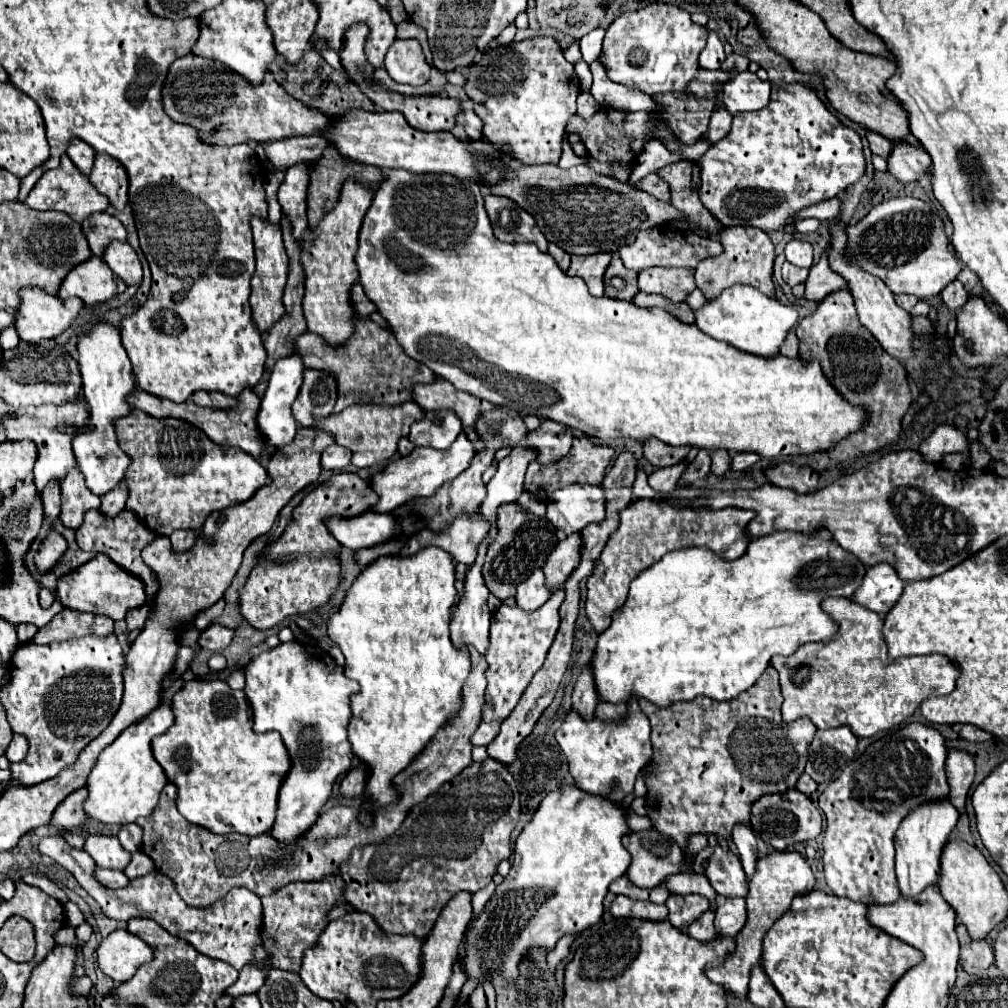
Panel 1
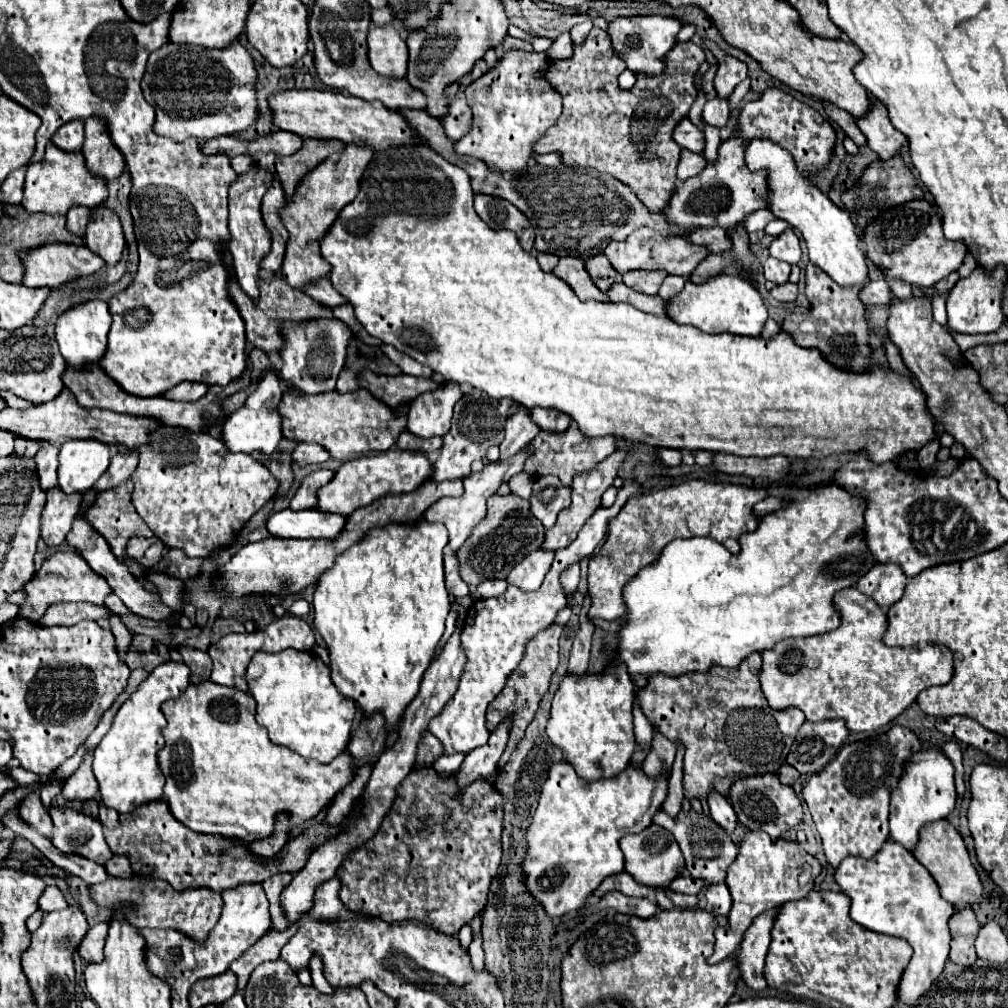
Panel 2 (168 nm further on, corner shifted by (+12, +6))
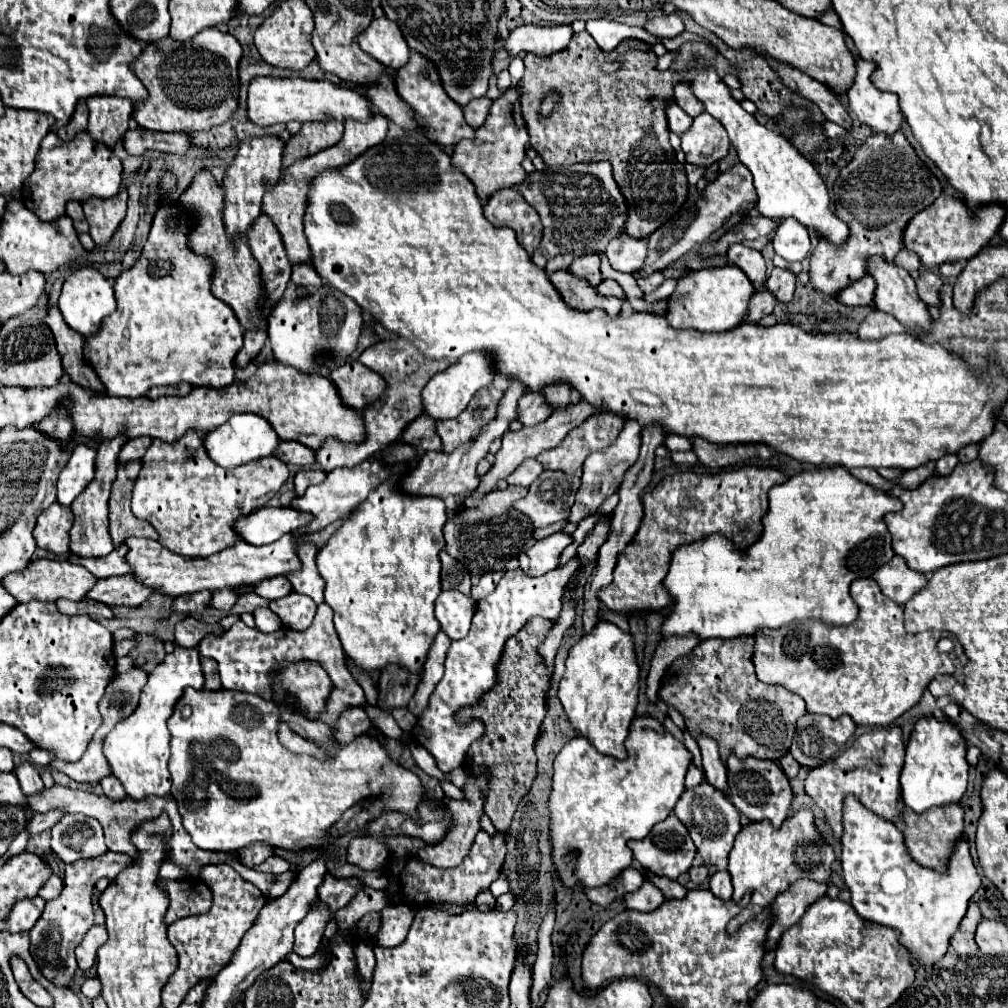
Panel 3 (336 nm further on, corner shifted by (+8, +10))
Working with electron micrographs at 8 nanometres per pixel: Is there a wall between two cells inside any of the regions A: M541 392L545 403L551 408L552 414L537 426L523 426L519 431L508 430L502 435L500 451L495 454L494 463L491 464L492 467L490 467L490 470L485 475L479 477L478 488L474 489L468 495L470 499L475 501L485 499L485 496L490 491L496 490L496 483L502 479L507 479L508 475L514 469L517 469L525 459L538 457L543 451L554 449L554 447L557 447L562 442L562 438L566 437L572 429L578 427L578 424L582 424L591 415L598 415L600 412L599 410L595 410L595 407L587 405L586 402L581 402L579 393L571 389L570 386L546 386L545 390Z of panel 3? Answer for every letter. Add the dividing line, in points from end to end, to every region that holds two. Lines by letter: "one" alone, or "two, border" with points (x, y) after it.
A: two, border (580, 402), (569, 405), (565, 409), (552, 410)

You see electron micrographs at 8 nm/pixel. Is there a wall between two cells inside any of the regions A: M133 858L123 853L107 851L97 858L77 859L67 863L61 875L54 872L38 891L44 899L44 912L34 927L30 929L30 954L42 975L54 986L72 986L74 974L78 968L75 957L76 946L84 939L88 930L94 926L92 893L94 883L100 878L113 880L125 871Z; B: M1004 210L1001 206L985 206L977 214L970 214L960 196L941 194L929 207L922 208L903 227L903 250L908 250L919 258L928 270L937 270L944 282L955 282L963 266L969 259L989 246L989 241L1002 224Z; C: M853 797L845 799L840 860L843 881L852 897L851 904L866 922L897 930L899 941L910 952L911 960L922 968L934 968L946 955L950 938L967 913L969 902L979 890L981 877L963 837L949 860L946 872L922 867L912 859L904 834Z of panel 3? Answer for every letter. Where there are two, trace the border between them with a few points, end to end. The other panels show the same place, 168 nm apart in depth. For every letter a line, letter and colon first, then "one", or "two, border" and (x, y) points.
A: two, border (61, 874), (61, 893), (45, 902)
B: two, border (963, 265), (959, 261), (944, 262), (937, 269)
C: one

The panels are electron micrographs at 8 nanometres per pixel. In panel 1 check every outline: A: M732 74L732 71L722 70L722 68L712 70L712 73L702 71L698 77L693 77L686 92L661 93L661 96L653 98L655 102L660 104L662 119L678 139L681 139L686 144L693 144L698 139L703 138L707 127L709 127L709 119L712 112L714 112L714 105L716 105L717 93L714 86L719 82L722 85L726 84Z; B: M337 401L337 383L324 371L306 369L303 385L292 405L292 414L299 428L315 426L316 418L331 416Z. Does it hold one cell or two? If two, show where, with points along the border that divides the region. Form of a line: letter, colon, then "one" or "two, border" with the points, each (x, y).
A: one
B: one

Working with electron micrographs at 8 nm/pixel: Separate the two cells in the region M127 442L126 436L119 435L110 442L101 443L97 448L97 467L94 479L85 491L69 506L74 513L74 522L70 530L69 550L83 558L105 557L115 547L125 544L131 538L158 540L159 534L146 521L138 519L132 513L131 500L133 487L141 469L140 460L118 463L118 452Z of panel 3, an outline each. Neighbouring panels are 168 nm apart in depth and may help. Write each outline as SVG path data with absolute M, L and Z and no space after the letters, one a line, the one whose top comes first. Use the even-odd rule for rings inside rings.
M119 435L110 442L101 443L101 446L97 448L97 467L94 479L69 506L74 513L74 522L69 536L69 550L74 555L83 558L98 558L105 557L114 551L115 545L109 531L108 500L117 474L118 452L126 442L126 436Z
M140 460L118 464L108 500L109 531L115 547L125 544L131 538L158 540L159 534L146 521L132 513L133 487L141 469Z

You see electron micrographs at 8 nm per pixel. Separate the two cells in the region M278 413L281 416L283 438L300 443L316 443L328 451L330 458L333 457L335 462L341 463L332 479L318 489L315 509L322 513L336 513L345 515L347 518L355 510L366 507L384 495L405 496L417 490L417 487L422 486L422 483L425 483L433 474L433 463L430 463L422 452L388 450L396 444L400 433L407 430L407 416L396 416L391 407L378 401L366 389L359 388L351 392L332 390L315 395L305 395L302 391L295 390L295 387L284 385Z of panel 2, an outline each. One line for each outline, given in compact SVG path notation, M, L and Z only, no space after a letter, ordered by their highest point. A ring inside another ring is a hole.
M284 385L278 413L283 438L316 443L339 463L371 452L386 452L396 444L400 433L407 430L407 416L396 416L391 407L361 388L351 392L332 390L305 395L295 387Z
M388 450L371 452L341 462L332 479L322 485L317 492L315 509L322 513L336 513L347 518L360 507L381 499L384 495L399 494L405 496L417 487L422 486L433 474L433 463L430 463L422 452L406 450Z

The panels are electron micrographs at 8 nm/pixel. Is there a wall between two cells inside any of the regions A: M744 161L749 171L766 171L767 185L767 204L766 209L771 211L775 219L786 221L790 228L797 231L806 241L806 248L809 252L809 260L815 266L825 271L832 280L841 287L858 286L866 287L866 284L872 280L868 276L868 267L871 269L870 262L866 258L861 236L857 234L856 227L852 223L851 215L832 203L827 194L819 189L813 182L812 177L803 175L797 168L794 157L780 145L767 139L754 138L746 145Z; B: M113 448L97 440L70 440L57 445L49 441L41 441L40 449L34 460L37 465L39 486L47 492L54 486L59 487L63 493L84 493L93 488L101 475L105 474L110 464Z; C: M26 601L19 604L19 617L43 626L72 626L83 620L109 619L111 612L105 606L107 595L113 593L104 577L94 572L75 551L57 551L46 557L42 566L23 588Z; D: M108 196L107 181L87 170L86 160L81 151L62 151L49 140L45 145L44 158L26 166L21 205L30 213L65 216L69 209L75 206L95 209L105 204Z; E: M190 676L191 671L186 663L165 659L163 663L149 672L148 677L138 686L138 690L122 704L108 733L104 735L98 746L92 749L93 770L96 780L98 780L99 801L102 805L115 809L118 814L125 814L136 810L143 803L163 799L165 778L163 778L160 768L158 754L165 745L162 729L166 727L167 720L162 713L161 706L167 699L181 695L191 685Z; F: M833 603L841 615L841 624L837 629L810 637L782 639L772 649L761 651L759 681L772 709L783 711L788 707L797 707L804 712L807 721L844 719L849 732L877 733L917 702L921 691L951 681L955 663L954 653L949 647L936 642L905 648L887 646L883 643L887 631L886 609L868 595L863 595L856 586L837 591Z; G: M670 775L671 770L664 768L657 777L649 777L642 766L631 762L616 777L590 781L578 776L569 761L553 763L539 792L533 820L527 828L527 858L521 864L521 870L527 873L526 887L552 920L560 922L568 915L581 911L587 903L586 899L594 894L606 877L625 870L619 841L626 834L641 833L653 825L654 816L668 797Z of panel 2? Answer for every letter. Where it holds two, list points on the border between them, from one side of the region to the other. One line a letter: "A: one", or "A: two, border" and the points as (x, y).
A: one
B: two, border (59, 445), (58, 466), (56, 470), (57, 485)
C: two, border (104, 606), (87, 601), (57, 601), (45, 611), (40, 621)
D: one
E: one
F: one
G: one

